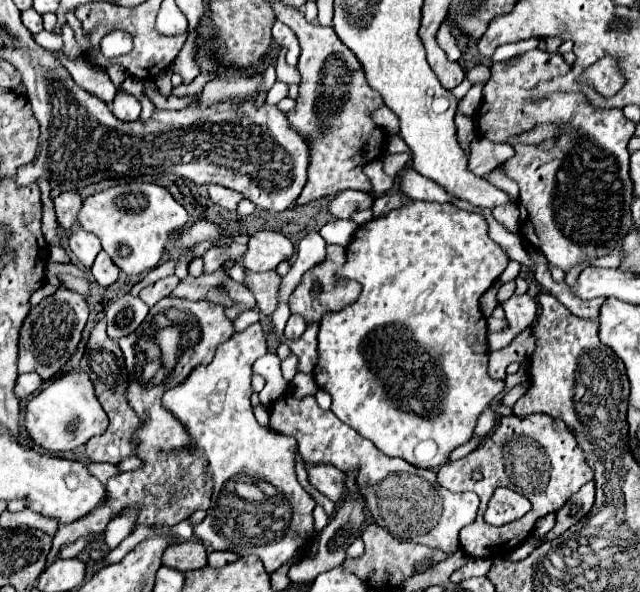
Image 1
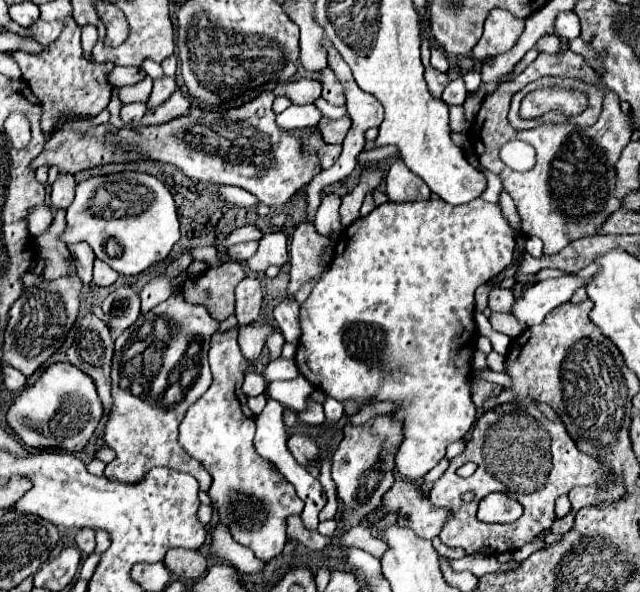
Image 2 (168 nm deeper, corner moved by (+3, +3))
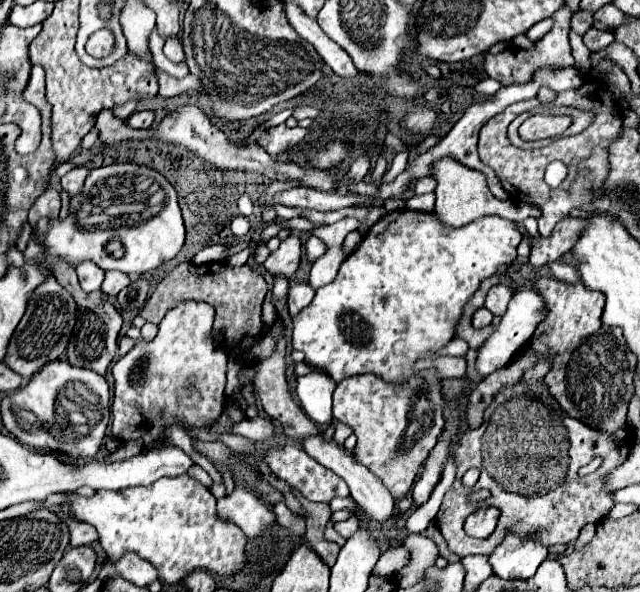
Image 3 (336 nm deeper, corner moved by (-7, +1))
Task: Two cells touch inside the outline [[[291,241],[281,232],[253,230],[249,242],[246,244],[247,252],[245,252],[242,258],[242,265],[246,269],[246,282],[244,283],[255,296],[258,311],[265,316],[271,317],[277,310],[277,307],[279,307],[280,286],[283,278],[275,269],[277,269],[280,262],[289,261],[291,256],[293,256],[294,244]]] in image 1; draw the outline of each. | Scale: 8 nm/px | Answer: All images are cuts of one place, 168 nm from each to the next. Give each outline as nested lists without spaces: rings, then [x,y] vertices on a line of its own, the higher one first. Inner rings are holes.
[[[253,230],[242,258],[243,267],[249,272],[274,271],[280,262],[289,261],[293,256],[291,241],[281,232]]]
[[[276,270],[261,273],[246,271],[245,286],[255,296],[256,307],[263,315],[271,317],[279,307],[282,280]]]

